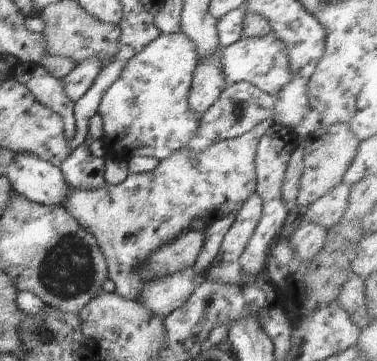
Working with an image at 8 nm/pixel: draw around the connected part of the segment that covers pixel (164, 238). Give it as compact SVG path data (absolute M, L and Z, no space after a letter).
M269 118L242 136L220 141L199 155L188 154L185 149L175 152L171 157L160 161L160 165L149 173L131 174L122 184L108 184L92 190L67 187L67 197L63 207L89 231L97 240L98 248L107 262L109 279L112 280L115 293L126 300L136 300L145 287L139 267L162 244L190 230L194 218L204 218L212 223L220 218L238 214L246 201L256 192L256 155L259 140L272 127Z

